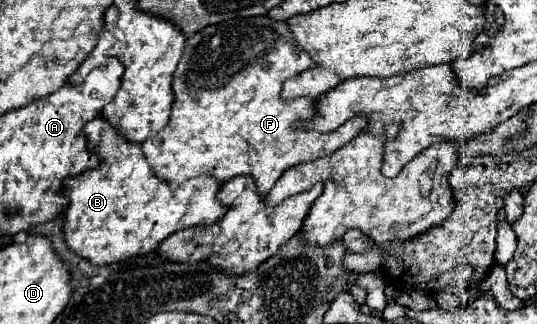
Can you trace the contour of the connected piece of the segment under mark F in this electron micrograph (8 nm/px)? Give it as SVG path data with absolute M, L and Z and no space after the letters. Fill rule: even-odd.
M266 16L256 18L236 18L204 28L186 38L184 54L172 78L174 106L166 128L142 144L142 154L154 174L168 184L182 184L188 178L210 174L220 184L234 176L252 176L256 182L256 192L260 196L268 194L274 182L292 166L308 160L324 158L336 152L340 146L348 144L366 126L366 118L354 116L350 122L342 124L330 134L320 134L316 130L292 130L292 124L310 120L314 114L314 98L282 100L282 84L288 78L312 68L314 62L306 52L294 48L292 32L286 22L274 22Z

